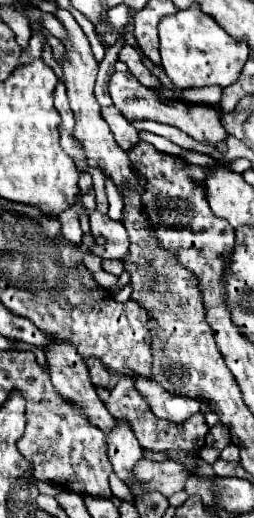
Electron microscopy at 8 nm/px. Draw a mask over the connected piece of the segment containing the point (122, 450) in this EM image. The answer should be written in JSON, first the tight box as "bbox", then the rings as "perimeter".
{"bbox":[105,419,143,483],"perimeter":[[[117,419],[113,431],[105,437],[107,443],[107,457],[113,465],[113,471],[127,483],[133,483],[133,465],[137,459],[143,457],[143,449],[133,435],[131,425],[125,419]]]}

